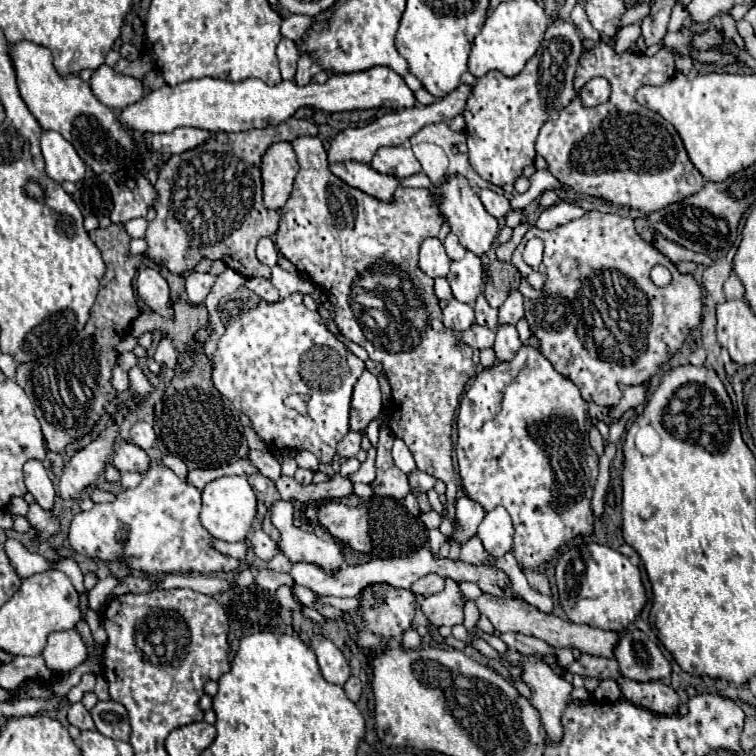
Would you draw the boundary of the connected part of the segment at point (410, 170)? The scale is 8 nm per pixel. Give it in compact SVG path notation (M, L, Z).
M402 146L380 148L374 154L370 166L374 170L378 170L380 174L390 174L390 176L396 176L396 178L406 178L406 176L420 172L420 162L412 154L412 150L402 148Z

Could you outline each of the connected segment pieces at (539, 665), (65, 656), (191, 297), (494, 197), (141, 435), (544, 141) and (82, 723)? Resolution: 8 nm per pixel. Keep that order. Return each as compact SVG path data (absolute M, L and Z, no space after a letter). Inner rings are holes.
M508 650L504 654L512 664L522 668L522 680L530 686L532 696L530 702L538 710L542 718L542 726L546 730L548 742L562 740L562 712L570 700L572 684L562 680L548 664L544 664L536 656L522 656L516 650Z
M76 630L52 632L48 636L46 648L42 650L42 658L52 672L66 674L86 660L86 644Z
M190 272L186 274L186 296L190 304L200 304L208 296L210 288L214 284L214 276L202 274L202 272Z
M482 188L480 190L480 200L482 200L484 208L496 218L504 218L510 212L510 202L508 202L508 198L504 194L496 194L496 192L488 190L488 188Z
M136 422L132 428L130 428L130 438L134 444L138 444L140 448L148 450L152 448L154 440L156 440L156 434L154 434L154 428L148 424L148 422Z
M602 42L584 52L576 70L574 90L580 92L590 78L602 76L612 86L610 100L588 108L582 106L582 100L576 96L562 110L558 120L550 120L542 126L536 140L536 154L540 154L550 164L550 172L574 192L598 196L616 206L642 210L644 214L696 194L702 190L704 178L690 162L678 132L660 114L642 108L634 100L640 86L662 86L674 74L674 54L668 50L660 50L654 56L634 52L618 56L608 42Z
M76 702L70 706L68 710L68 722L78 726L80 730L94 730L94 720L90 716L90 712L84 708L82 702Z

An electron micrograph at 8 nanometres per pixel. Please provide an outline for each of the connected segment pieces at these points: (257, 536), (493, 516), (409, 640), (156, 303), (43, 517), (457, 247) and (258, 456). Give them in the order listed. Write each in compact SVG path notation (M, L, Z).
M260 528L252 532L252 538L248 542L252 546L252 552L262 560L270 560L274 554L278 554L278 544L268 534L264 534Z
M502 506L490 510L482 520L482 524L478 526L478 538L482 540L486 552L494 558L504 556L512 548L512 536L514 528L510 514Z
M412 628L406 630L404 636L402 636L402 648L406 648L406 650L410 650L410 648L418 648L420 642L422 642L422 638L420 638L418 632L412 630Z
M142 268L136 276L136 294L142 302L150 306L152 312L172 318L174 310L170 306L170 288L168 282L156 268Z
M38 502L30 504L28 514L26 514L26 520L28 520L28 524L36 530L34 542L38 542L38 540L48 540L50 536L54 536L54 534L60 530L60 520L58 520L58 516L54 514L54 510L44 510Z
M448 234L448 238L444 240L444 248L446 248L446 254L448 254L448 258L450 260L460 260L464 254L466 254L466 250L462 248L462 244L458 242L458 236L456 234Z
M250 450L248 458L252 460L252 464L258 468L259 472L270 478L270 480L276 480L281 475L281 464L272 453L269 451Z

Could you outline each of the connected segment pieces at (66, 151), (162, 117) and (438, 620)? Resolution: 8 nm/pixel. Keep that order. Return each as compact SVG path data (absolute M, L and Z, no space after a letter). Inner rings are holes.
M42 132L42 156L46 160L46 172L56 182L78 182L86 174L86 164L74 150L74 146L60 132Z
M374 66L362 72L330 74L330 78L324 84L306 86L298 86L294 82L280 82L276 86L268 86L256 78L242 80L238 84L216 78L188 80L176 86L164 84L162 88L146 94L142 100L116 112L116 118L128 130L140 132L172 132L180 126L192 126L210 132L240 132L246 128L266 128L280 124L286 118L290 118L298 110L298 106L312 106L324 112L346 112L354 108L402 110L414 104L414 92L406 86L402 76L398 76L388 66Z
M446 580L446 588L438 594L424 598L422 612L434 626L456 626L464 620L464 600L454 580Z

